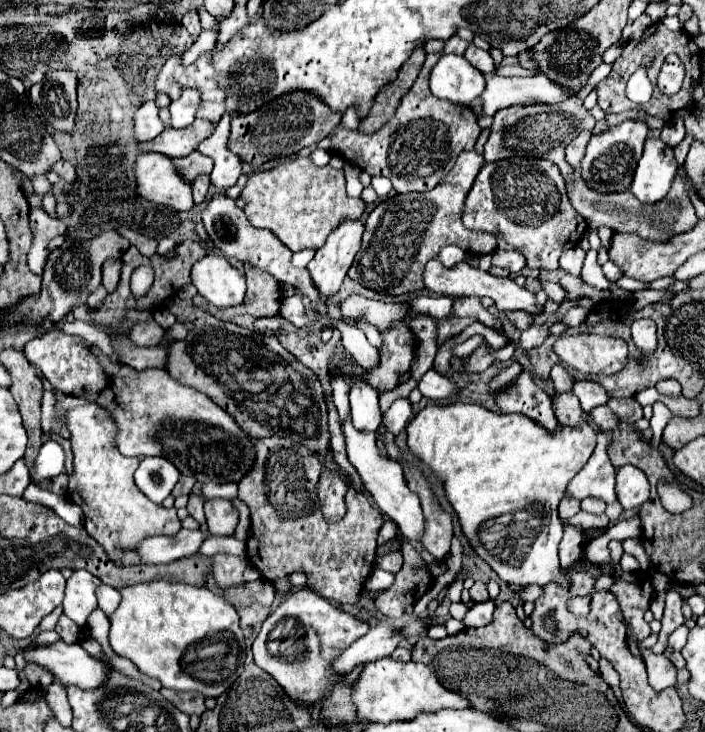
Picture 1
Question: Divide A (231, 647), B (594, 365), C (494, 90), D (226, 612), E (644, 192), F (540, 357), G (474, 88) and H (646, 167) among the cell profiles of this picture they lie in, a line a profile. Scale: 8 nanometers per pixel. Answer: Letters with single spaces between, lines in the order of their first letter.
A D
B
C
E H
F
G

